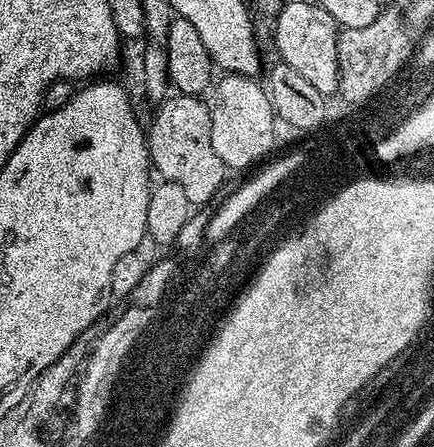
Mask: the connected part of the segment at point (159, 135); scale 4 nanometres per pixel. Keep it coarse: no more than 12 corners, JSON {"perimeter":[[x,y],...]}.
{"perimeter":[[170,95],[145,134],[153,172],[206,207],[228,170],[209,104]]}

